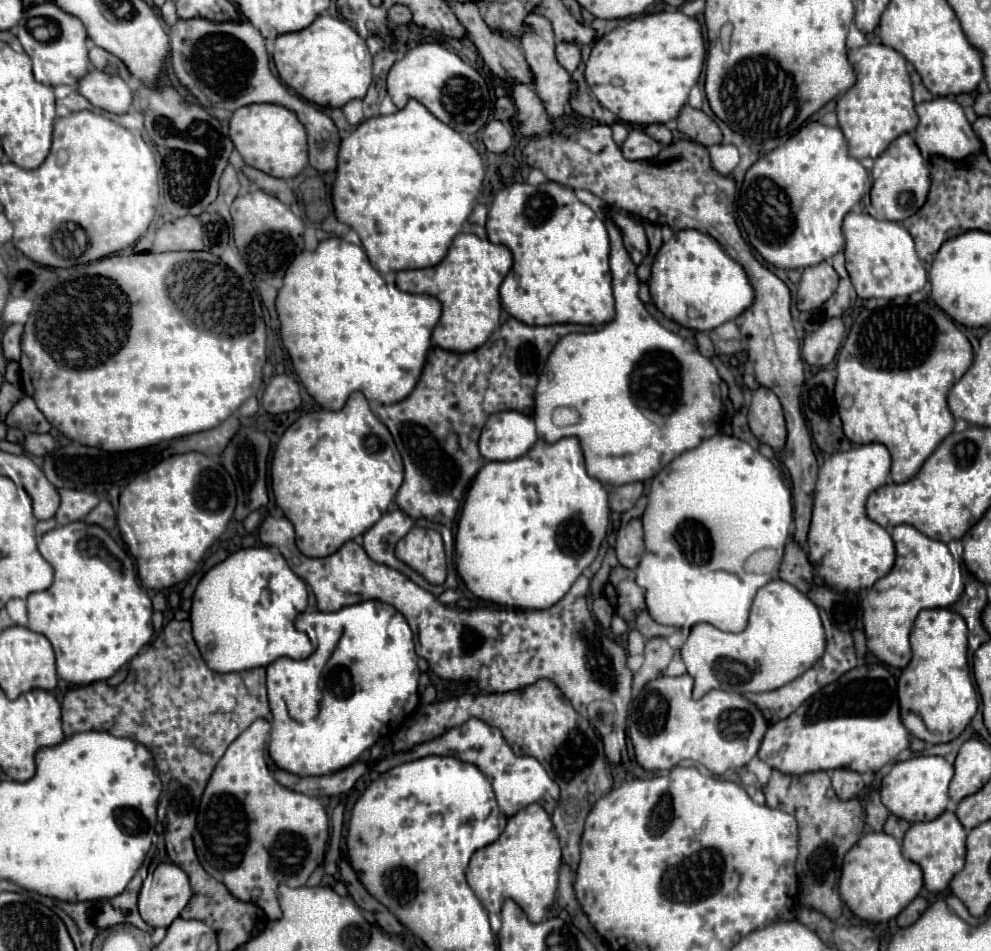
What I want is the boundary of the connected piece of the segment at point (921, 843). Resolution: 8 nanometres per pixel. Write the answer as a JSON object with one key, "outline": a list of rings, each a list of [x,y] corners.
{"outline":[[[944,811],[940,817],[934,821],[924,821],[924,823],[914,823],[902,841],[902,855],[906,859],[912,859],[918,863],[924,871],[924,885],[928,891],[944,891],[950,883],[950,879],[962,871],[964,867],[964,849],[966,843],[966,829],[958,821],[956,813]]]}

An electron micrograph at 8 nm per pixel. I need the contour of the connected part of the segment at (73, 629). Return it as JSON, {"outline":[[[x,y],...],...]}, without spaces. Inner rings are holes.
{"outline":[[[84,521],[68,523],[44,533],[38,551],[52,565],[54,583],[46,591],[28,595],[28,629],[42,633],[52,643],[60,679],[74,685],[110,679],[144,645],[148,645],[154,635],[152,601],[136,581],[134,559],[108,535],[108,531]]]}

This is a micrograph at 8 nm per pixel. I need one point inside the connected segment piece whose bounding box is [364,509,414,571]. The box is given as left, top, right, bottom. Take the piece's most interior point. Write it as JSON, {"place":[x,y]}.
{"place":[379,542]}

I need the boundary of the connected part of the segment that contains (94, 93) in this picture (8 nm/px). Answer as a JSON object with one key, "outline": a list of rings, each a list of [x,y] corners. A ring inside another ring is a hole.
{"outline":[[[90,69],[80,79],[78,93],[108,113],[126,113],[132,105],[132,89],[118,75],[108,75],[100,69]]]}

